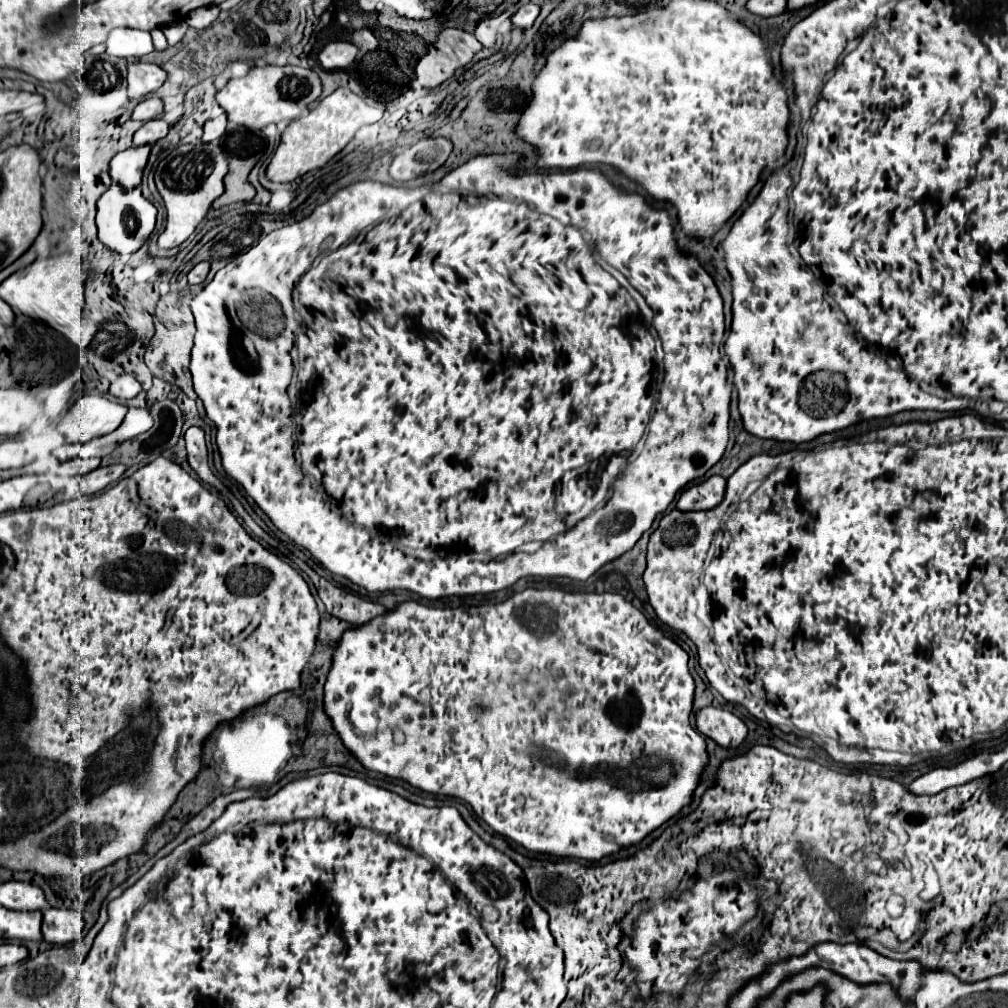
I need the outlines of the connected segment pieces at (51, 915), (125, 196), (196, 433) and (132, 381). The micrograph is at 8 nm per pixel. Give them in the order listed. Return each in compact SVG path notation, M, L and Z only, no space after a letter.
M44 909L42 935L52 945L66 945L82 939L84 919L76 909Z
M112 181L110 187L100 195L98 203L98 213L96 213L96 225L98 225L98 237L100 241L110 247L112 251L120 255L130 255L138 251L148 235L154 231L156 225L156 207L152 201L144 199L140 187L134 189L124 189L120 183Z
M190 427L184 433L184 439L188 449L188 463L198 473L198 477L206 483L206 473L212 473L212 471L208 467L208 449L206 449L204 431L200 427Z
M120 375L116 381L112 381L110 393L118 399L132 399L140 393L140 383L132 375Z

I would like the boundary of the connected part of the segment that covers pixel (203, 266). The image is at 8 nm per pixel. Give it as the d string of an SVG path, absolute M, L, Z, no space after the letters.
M200 261L200 263L196 263L196 265L192 267L192 271L188 273L188 283L190 283L190 285L198 285L198 283L202 283L202 281L206 279L208 271L210 271L210 263L208 263L208 261Z

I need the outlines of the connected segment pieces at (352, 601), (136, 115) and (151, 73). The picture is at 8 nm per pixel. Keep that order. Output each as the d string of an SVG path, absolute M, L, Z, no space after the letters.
M302 567L308 577L312 579L314 587L318 589L318 597L322 599L322 603L326 605L326 611L342 621L348 621L352 625L366 625L368 621L372 621L374 617L380 617L386 613L386 607L374 601L368 601L364 597L352 595L336 585L332 585L330 581L322 579L318 573L314 573L308 567Z
M148 97L148 99L144 99L142 103L136 105L136 109L132 113L132 119L134 121L148 121L152 117L158 117L162 113L162 109L164 109L164 105L158 97Z
M134 63L128 67L128 97L140 99L152 91L156 91L166 79L162 67L154 63Z

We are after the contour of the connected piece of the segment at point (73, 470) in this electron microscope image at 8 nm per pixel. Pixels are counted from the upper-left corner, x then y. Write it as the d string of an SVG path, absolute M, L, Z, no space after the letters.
M94 457L94 459L72 459L68 463L62 463L58 473L60 475L86 475L86 473L94 471L98 465L100 465L98 457Z

